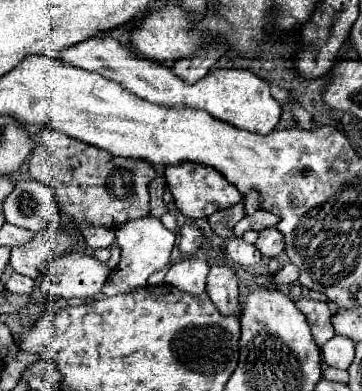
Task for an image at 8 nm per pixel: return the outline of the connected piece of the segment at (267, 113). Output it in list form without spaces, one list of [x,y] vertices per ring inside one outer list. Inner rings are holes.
[[[94,36],[90,40],[74,44],[70,50],[66,50],[60,58],[64,64],[72,64],[76,68],[96,72],[108,80],[114,80],[122,84],[126,90],[134,92],[140,98],[146,98],[160,106],[192,106],[202,108],[210,116],[232,124],[236,128],[254,132],[254,134],[270,134],[276,124],[280,122],[282,106],[270,96],[268,82],[256,76],[250,70],[212,70],[202,78],[198,84],[182,82],[172,68],[162,66],[160,62],[152,62],[148,58],[142,58],[134,54],[128,46],[120,44],[112,36]]]

